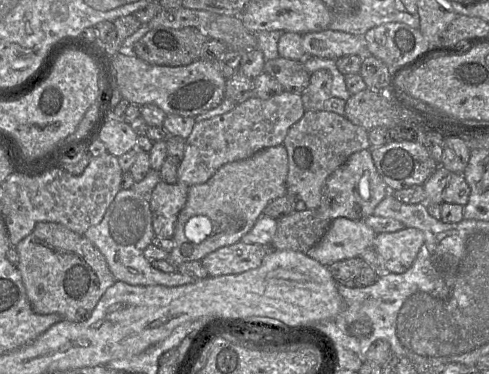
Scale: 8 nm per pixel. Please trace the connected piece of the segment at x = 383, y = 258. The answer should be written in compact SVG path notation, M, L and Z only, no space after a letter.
M405 227L396 232L376 234L372 247L380 258L382 271L402 274L412 266L424 242L425 235L421 230Z

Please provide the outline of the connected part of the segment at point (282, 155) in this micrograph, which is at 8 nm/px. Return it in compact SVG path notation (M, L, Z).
M281 144L265 148L245 160L227 163L220 167L207 182L189 186L187 201L179 212L175 224L172 237L174 247L170 251L168 261L177 268L184 262L201 261L209 253L239 242L263 215L267 204L287 193L287 174L288 155L286 148Z

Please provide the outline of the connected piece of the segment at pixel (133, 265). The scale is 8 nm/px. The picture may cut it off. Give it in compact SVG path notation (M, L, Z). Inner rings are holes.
M132 188L121 189L108 207L101 222L90 227L83 236L104 256L116 281L135 286L163 285L174 287L198 280L177 270L171 273L162 272L155 269L150 260L145 258L143 252L155 237L149 195L141 195Z

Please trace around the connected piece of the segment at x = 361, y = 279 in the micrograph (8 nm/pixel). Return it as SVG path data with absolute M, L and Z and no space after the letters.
M361 257L334 262L328 266L328 269L337 283L350 288L370 286L377 281L381 273Z

